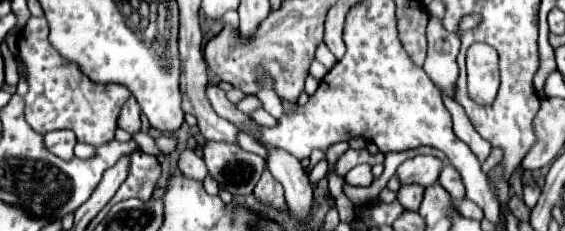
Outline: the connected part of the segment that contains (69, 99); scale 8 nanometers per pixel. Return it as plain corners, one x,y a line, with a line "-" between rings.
29,18
27,26
19,34
19,54
25,62
29,94
25,96
25,120
39,132
47,134
53,130
73,130
79,142
101,146
115,136
117,116
123,102
131,96
125,86
95,84
83,78
71,62
63,62
59,52
49,44
49,26
45,18

